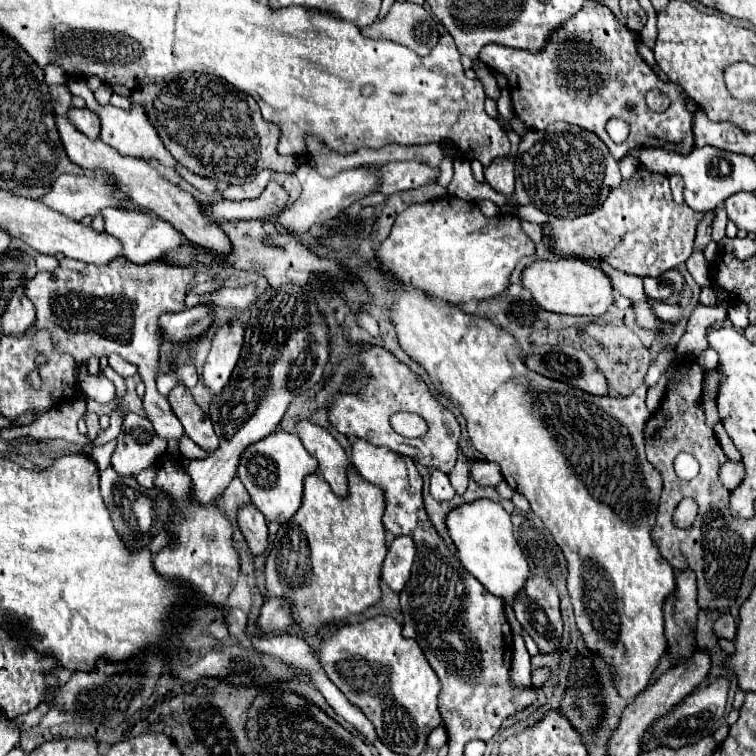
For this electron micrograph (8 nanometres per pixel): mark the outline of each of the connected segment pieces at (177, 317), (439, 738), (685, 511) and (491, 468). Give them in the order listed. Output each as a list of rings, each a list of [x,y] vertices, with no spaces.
[[[198,304],[182,312],[164,314],[160,316],[158,324],[160,324],[162,342],[194,348],[196,342],[212,328],[214,310],[208,304]]]
[[[438,726],[438,728],[434,728],[434,730],[430,732],[430,736],[428,736],[428,748],[440,750],[440,748],[446,744],[446,740],[448,740],[446,730],[444,730],[442,726]]]
[[[684,498],[674,511],[672,522],[676,528],[690,528],[698,516],[698,506],[691,498]]]
[[[474,462],[474,482],[478,486],[492,486],[496,488],[500,482],[502,482],[502,472],[500,472],[500,466],[498,464],[492,464],[492,462]]]

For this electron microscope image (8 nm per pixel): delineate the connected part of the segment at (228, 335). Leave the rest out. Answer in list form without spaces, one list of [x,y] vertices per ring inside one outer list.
[[[242,322],[226,324],[216,330],[212,350],[206,358],[204,372],[202,372],[202,382],[208,388],[210,396],[218,396],[222,388],[228,384],[242,350],[242,342],[244,342]]]

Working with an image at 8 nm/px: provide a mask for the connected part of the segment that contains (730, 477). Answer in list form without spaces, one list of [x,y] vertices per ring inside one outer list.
[[[728,460],[720,466],[720,480],[730,492],[742,482],[742,476],[744,476],[744,468],[742,468],[740,462],[730,462]]]

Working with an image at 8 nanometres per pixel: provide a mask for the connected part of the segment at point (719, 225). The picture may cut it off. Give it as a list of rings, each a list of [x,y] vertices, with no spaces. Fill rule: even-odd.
[[[718,206],[716,212],[714,212],[714,220],[712,220],[712,240],[714,240],[714,242],[718,242],[718,240],[724,238],[726,222],[728,222],[726,210],[724,210],[724,206]]]

